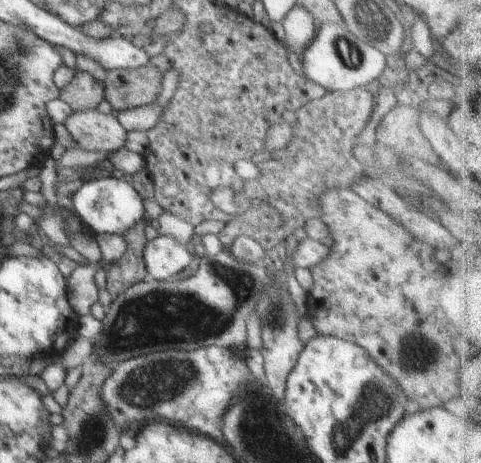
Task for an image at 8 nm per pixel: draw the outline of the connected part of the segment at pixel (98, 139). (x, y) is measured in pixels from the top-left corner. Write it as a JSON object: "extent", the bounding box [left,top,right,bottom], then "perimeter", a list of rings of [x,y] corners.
{"extent":[64,109,127,153],"perimeter":[[[97,109],[73,111],[64,125],[76,142],[75,147],[83,150],[113,153],[123,148],[127,140],[127,130],[115,113],[104,114]]]}

